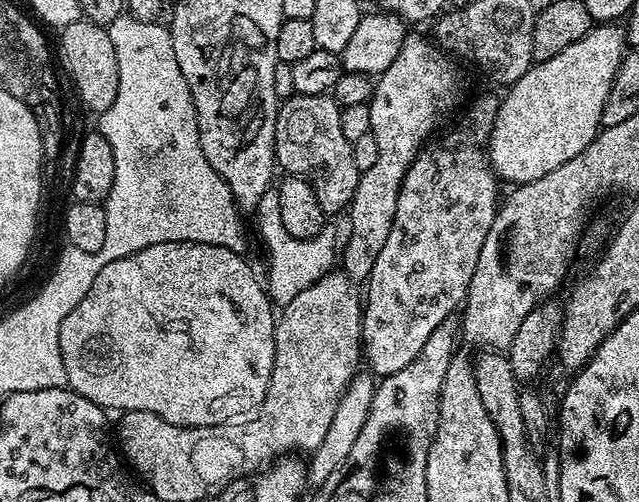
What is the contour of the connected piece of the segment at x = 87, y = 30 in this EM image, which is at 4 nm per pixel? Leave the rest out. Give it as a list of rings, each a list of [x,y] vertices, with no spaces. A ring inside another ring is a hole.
[[[80,20],[58,31],[57,66],[67,73],[79,102],[92,116],[103,114],[117,100],[117,52],[113,52],[113,40],[109,40],[106,26]]]

